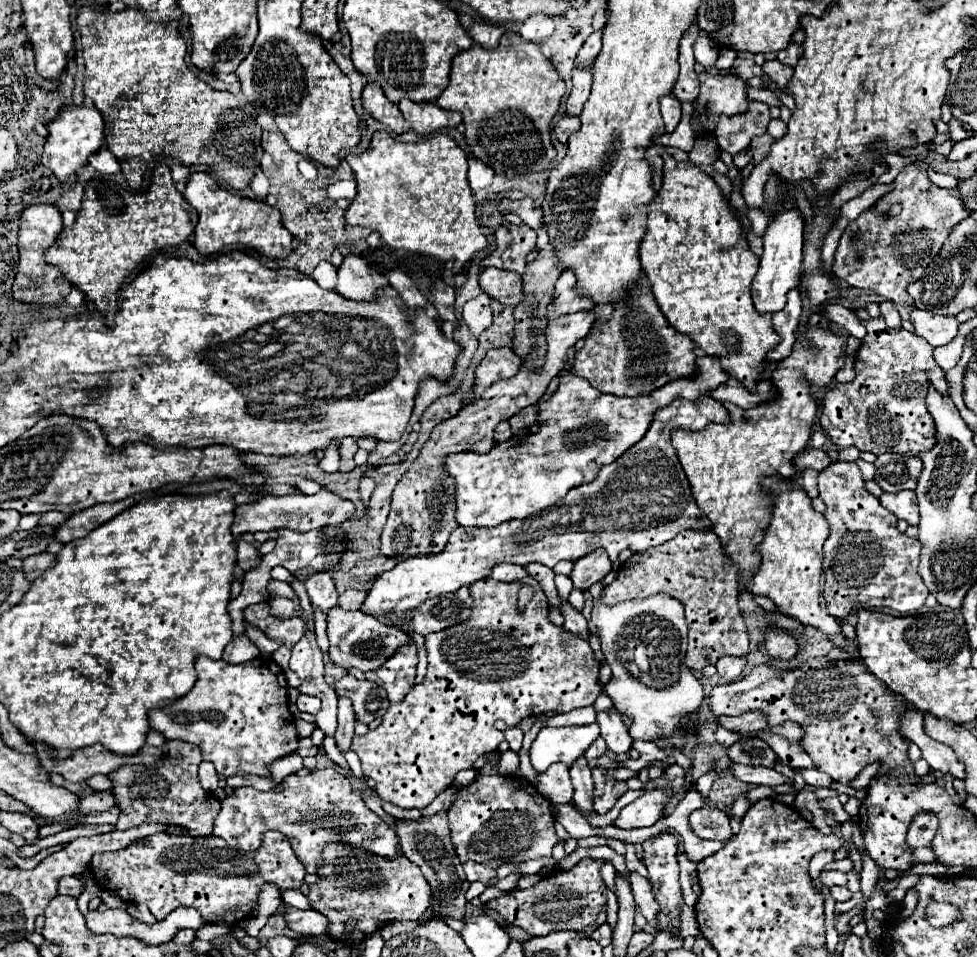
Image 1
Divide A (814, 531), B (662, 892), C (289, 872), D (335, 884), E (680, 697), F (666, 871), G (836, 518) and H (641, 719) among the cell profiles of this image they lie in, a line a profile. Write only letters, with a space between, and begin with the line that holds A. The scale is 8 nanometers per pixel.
A
B F
C
D
E H
G

